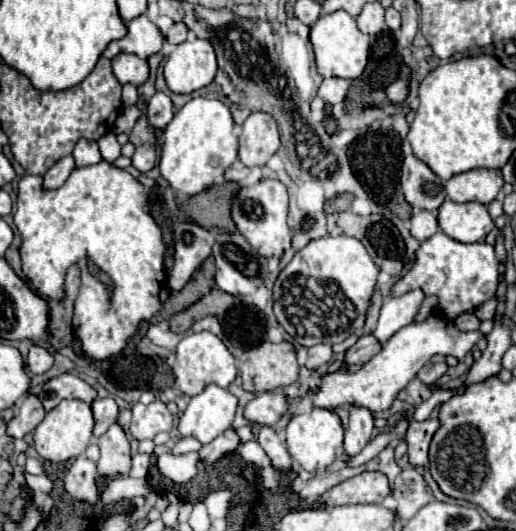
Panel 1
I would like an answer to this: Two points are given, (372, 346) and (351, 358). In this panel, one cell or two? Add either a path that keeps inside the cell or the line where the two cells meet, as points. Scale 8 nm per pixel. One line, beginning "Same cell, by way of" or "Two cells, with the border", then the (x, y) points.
Same cell, by way of (361, 355)

